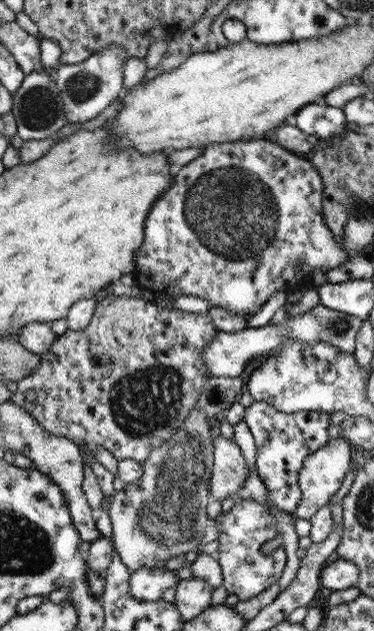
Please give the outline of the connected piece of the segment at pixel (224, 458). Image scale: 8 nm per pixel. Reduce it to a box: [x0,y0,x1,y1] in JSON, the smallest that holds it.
[212,434,250,502]

